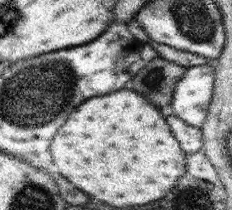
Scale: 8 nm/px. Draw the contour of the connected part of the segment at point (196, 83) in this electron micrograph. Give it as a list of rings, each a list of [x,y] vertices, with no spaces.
[[[213,63],[188,67],[173,90],[173,115],[200,128],[205,123],[215,81]]]

